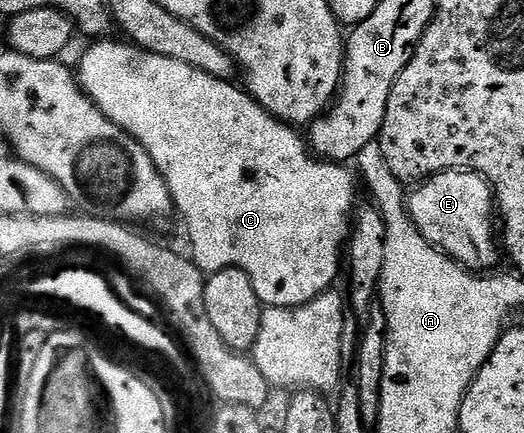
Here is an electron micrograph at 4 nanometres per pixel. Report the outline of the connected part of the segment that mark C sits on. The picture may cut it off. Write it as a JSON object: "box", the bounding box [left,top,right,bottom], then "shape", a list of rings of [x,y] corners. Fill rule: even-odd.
{"box":[78,41,358,307],"shape":[[[93,41],[89,45],[92,47],[81,56],[80,70],[78,66],[80,89],[113,124],[136,138],[142,144],[142,148],[146,148],[150,160],[154,160],[158,172],[166,180],[166,188],[172,197],[175,213],[177,215],[180,213],[184,217],[184,230],[188,233],[188,246],[192,249],[190,257],[196,263],[196,267],[204,271],[205,275],[216,274],[219,270],[246,272],[246,276],[250,276],[250,284],[254,284],[254,292],[258,292],[258,300],[265,307],[301,306],[314,300],[325,290],[333,289],[335,282],[332,281],[342,274],[342,255],[350,237],[356,182],[358,186],[357,175],[347,165],[317,158],[309,150],[305,135],[297,127],[287,122],[279,122],[274,116],[270,116],[270,112],[261,108],[239,85],[224,82],[206,72],[198,72],[198,68],[190,68],[190,64],[181,64],[178,60],[166,60],[166,56],[152,54],[127,41],[108,41]]]}

